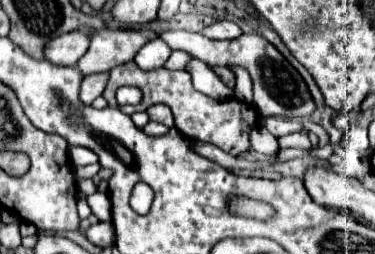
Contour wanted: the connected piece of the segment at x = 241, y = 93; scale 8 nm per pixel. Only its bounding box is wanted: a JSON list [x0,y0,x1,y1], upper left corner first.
[228,65,252,105]

